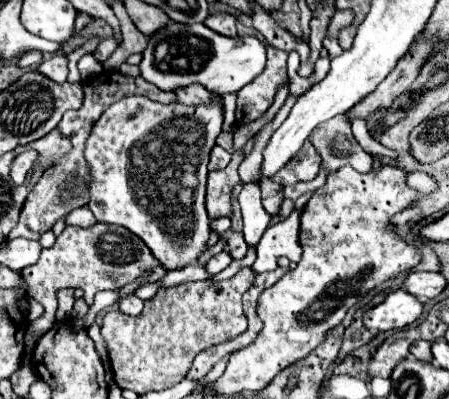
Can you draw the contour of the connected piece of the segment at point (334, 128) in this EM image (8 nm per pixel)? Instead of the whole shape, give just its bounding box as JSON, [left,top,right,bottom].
[295,114,371,200]

